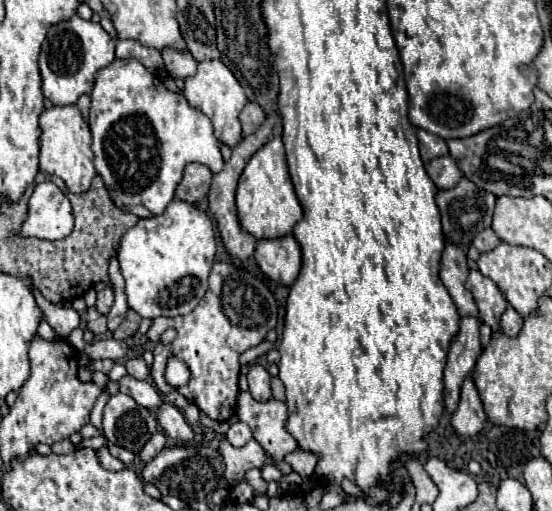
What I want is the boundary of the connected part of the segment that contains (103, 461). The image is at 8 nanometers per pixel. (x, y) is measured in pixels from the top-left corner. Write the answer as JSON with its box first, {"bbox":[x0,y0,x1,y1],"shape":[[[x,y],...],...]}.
{"bbox":[97,446,125,472],"shape":[[[107,446],[99,449],[97,456],[102,467],[107,470],[118,472],[125,468],[125,465],[120,460],[110,455]]]}

